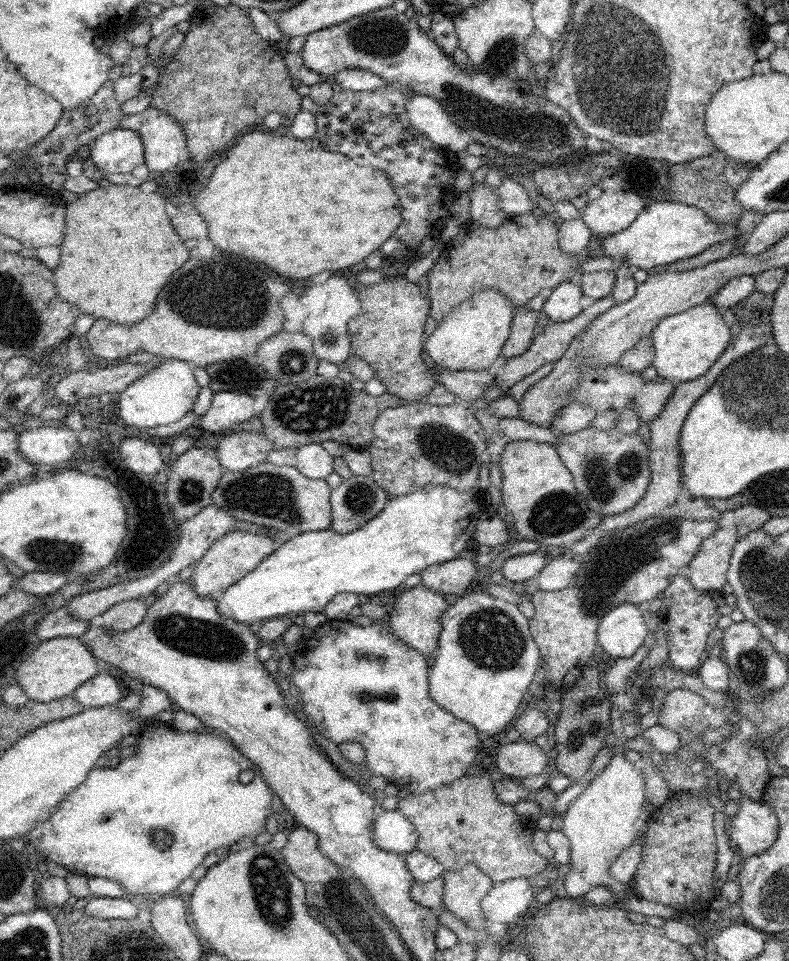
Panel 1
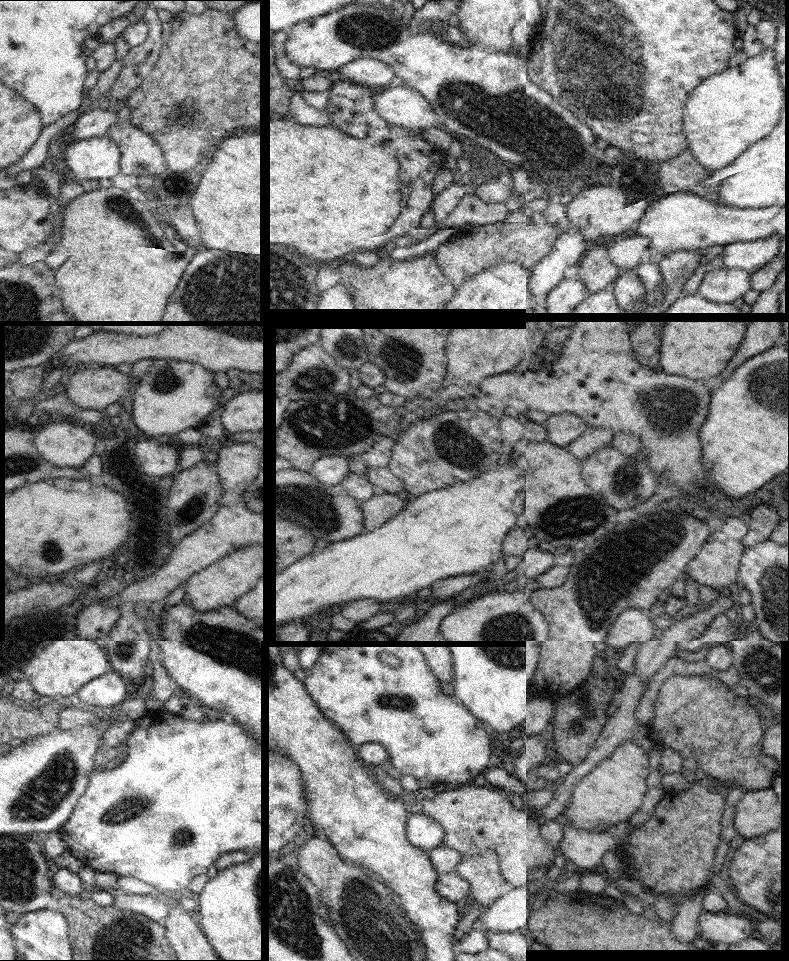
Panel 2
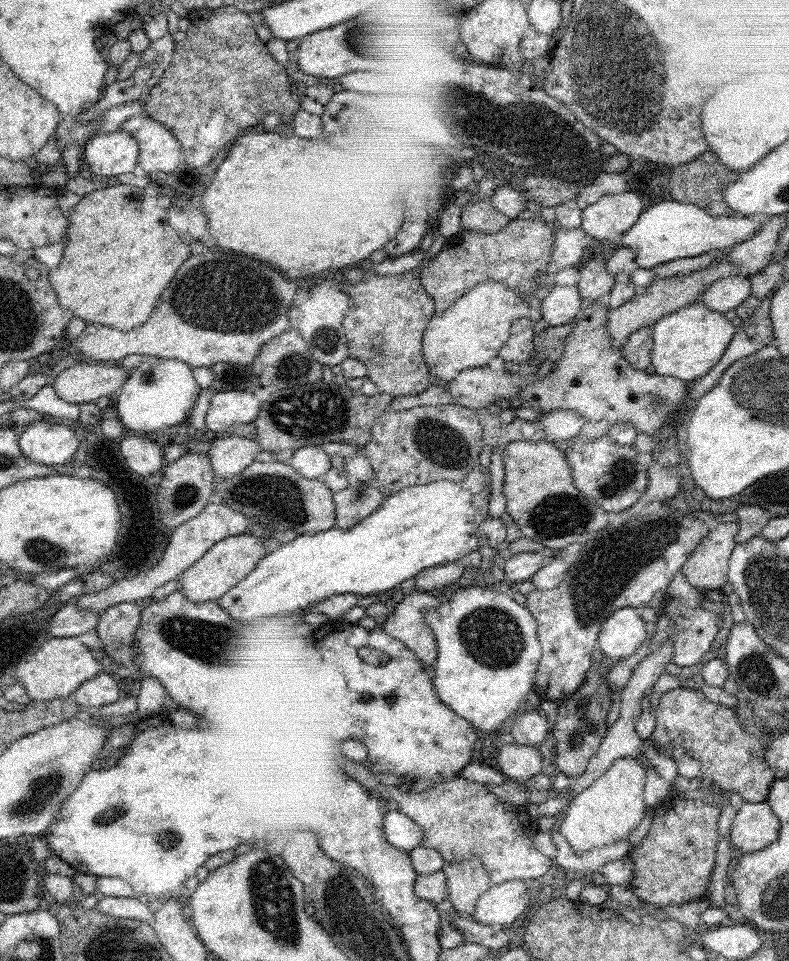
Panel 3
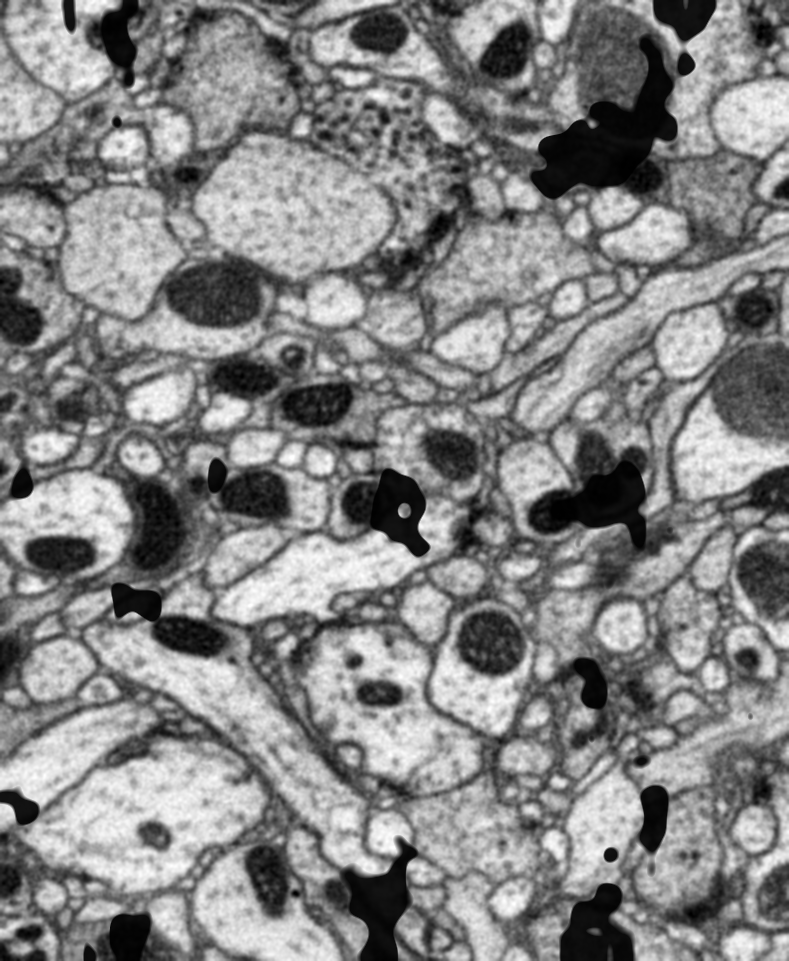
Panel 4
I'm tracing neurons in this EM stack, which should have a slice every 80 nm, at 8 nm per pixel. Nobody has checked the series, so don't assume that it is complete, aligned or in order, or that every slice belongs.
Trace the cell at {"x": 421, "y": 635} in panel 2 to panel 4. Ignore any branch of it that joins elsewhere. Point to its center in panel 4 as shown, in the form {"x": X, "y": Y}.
{"x": 426, "y": 608}

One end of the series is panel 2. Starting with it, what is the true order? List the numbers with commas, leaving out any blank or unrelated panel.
2, 3, 1, 4

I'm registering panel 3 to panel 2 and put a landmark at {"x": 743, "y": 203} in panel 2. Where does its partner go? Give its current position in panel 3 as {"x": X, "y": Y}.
{"x": 737, "y": 212}

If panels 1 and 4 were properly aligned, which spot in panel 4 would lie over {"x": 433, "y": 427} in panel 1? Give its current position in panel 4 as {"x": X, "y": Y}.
{"x": 433, "y": 427}

